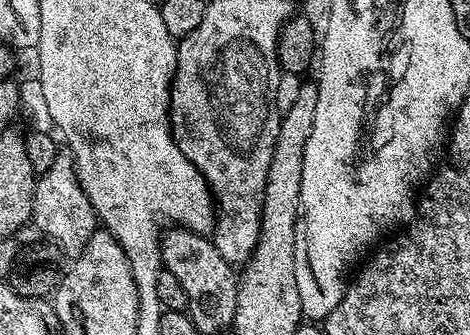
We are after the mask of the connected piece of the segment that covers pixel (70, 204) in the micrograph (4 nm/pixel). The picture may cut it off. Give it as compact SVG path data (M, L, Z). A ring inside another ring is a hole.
M58 151L51 167L37 177L37 186L33 192L32 224L46 237L49 245L59 247L66 258L77 257L87 247L87 239L97 232L99 222L83 187L77 178L73 157L68 151Z

